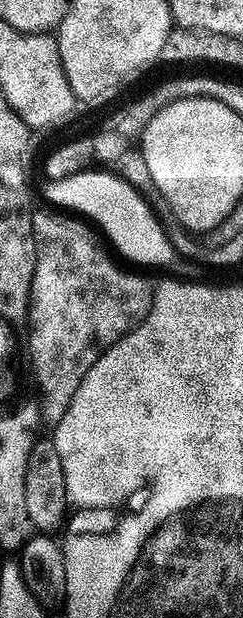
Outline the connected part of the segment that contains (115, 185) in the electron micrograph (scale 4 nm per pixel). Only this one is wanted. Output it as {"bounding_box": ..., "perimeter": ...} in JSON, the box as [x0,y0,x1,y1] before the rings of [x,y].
{"bounding_box":[43,169,177,267],"perimeter":[[[83,169],[59,179],[46,180],[45,183],[43,195],[51,202],[48,204],[83,216],[95,224],[110,246],[119,251],[120,258],[125,257],[137,267],[169,267],[177,259],[177,252],[158,221],[156,212],[148,200],[137,193],[138,188],[122,176],[103,173],[101,169]]]}

